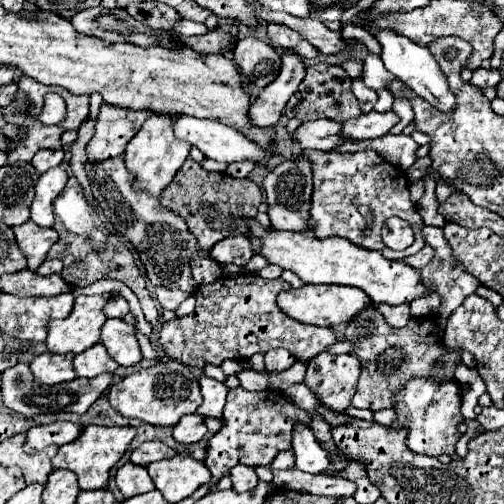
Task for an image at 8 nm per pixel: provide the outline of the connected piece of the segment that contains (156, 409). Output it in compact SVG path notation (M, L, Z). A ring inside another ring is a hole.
M159 360L155 366L139 370L135 374L131 374L131 376L125 376L121 382L113 384L109 388L109 394L107 394L109 396L109 404L125 418L137 418L137 420L143 420L143 422L153 424L153 426L175 426L181 416L193 414L201 404L201 392L199 392L197 374L199 374L197 368L187 366L187 364L179 362L179 360Z

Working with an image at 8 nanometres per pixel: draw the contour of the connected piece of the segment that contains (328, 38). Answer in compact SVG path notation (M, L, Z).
M259 6L259 20L273 22L273 24L283 24L283 26L299 32L309 44L313 44L323 54L335 54L345 46L345 40L341 38L341 34L329 30L319 20L297 18L297 16L291 16L287 12L273 12L265 6Z

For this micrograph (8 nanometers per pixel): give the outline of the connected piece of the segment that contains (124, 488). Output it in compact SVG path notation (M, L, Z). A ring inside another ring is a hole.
M127 462L123 464L119 470L117 470L117 488L121 490L121 494L125 498L131 498L135 494L145 494L145 492L151 492L155 490L155 484L153 480L149 478L147 474L147 468L143 466L137 466L133 462Z

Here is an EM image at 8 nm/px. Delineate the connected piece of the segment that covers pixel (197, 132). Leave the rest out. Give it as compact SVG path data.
M169 114L169 116L171 116L171 122L173 122L173 134L179 140L189 142L191 146L197 146L207 158L213 158L213 160L225 162L225 164L239 162L239 160L245 160L245 158L249 158L253 162L259 162L263 158L263 150L253 140L249 140L241 132L237 132L237 130L233 130L233 128L221 124L221 122L193 118L189 114Z

